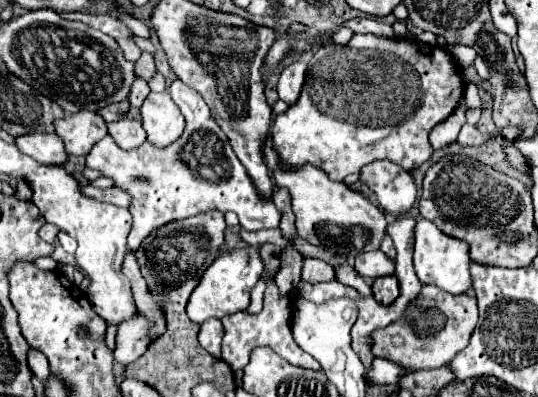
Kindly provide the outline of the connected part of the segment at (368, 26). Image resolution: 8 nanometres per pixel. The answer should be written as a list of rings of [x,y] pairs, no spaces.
[[[352,18],[352,20],[346,20],[344,24],[340,24],[338,28],[334,28],[334,30],[328,32],[328,34],[336,34],[340,28],[350,28],[352,32],[372,32],[372,34],[388,36],[388,38],[394,36],[390,24],[386,24],[386,22],[382,22],[382,20],[376,20],[376,18]]]

